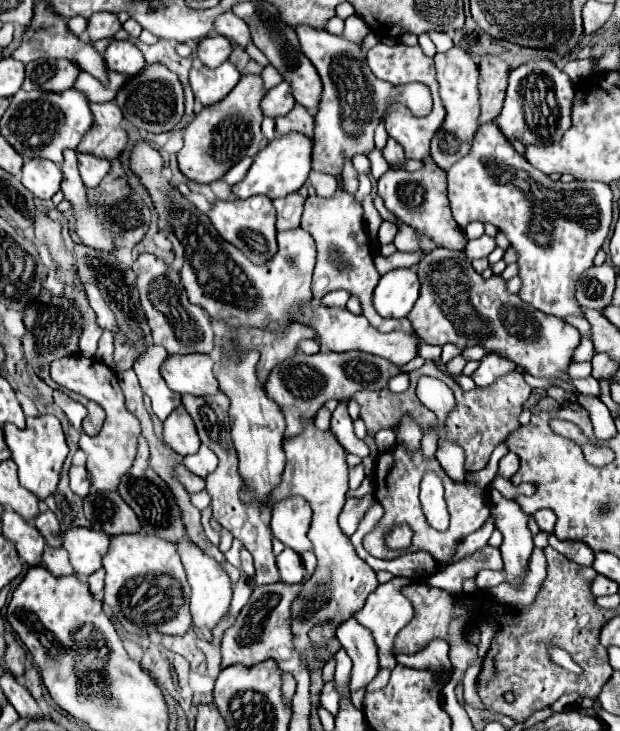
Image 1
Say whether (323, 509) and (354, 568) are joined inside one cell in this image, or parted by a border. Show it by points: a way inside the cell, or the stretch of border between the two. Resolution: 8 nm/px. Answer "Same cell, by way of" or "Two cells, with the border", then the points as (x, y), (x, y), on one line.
Same cell, by way of (328, 539)

